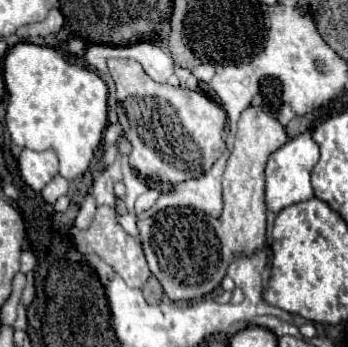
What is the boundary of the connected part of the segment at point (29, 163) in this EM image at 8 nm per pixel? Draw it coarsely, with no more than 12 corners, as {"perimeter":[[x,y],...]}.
{"perimeter":[[21,150],[23,180],[39,192],[57,174],[57,154]]}

